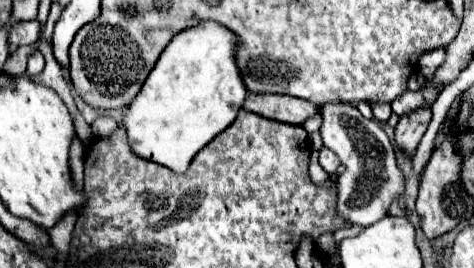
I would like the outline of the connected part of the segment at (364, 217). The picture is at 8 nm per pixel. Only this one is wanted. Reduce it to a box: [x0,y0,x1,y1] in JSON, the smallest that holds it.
[319,102,403,228]

